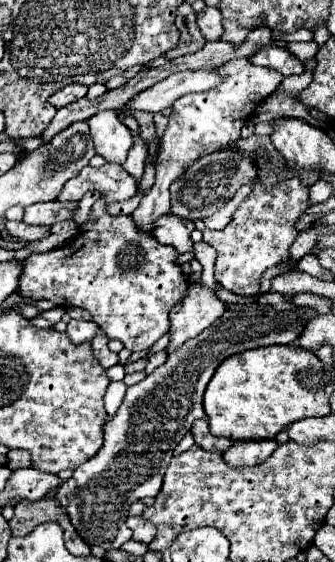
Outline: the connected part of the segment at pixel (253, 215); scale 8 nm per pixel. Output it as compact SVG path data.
M300 178L284 180L274 188L262 188L262 184L254 182L252 194L238 206L224 230L204 230L204 240L218 252L214 266L216 282L234 294L254 296L260 290L260 276L264 270L276 264L290 264L292 270L296 270L296 262L290 258L290 246L300 234L294 224L306 208L308 188L302 186Z

